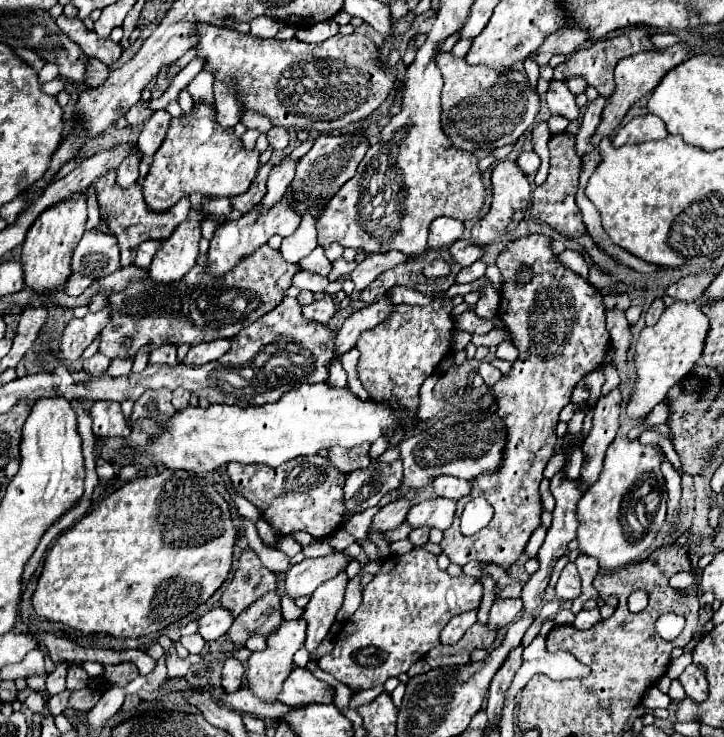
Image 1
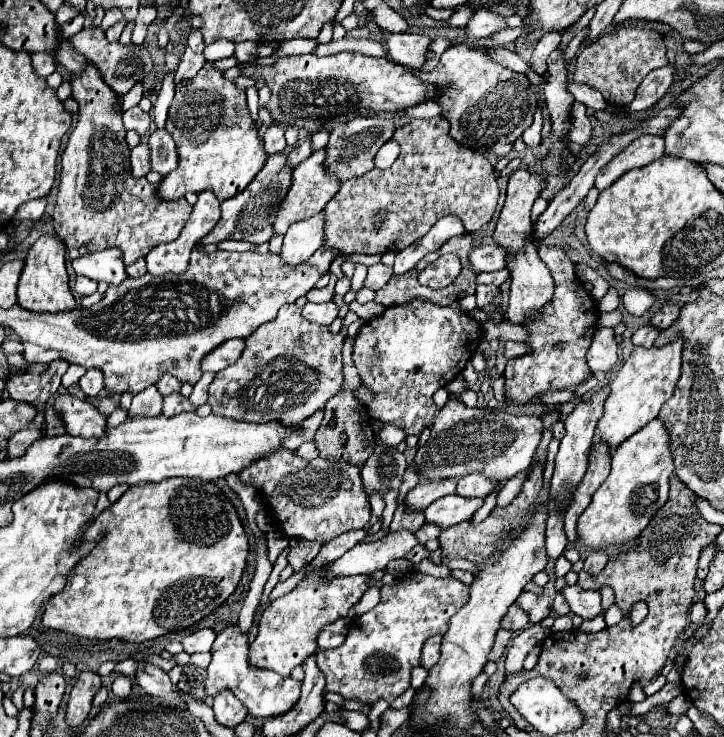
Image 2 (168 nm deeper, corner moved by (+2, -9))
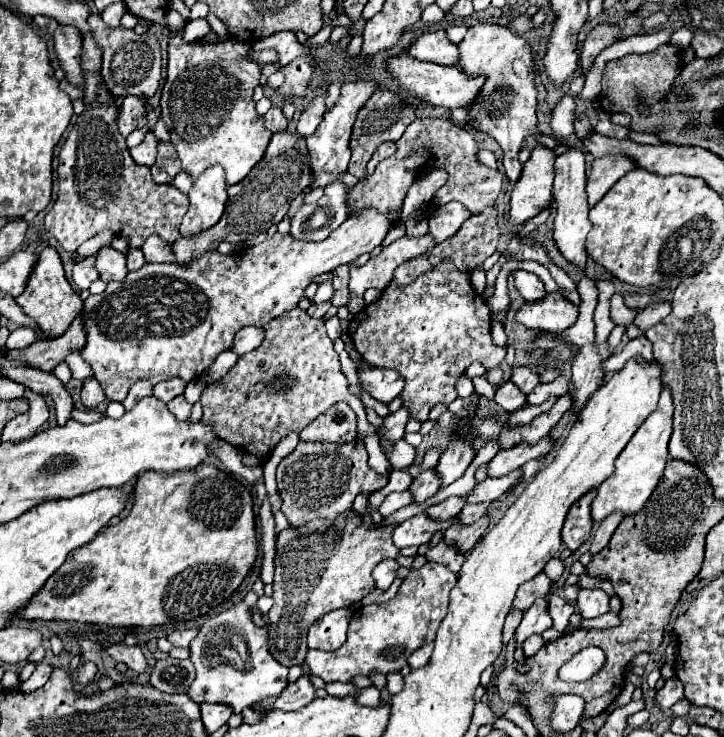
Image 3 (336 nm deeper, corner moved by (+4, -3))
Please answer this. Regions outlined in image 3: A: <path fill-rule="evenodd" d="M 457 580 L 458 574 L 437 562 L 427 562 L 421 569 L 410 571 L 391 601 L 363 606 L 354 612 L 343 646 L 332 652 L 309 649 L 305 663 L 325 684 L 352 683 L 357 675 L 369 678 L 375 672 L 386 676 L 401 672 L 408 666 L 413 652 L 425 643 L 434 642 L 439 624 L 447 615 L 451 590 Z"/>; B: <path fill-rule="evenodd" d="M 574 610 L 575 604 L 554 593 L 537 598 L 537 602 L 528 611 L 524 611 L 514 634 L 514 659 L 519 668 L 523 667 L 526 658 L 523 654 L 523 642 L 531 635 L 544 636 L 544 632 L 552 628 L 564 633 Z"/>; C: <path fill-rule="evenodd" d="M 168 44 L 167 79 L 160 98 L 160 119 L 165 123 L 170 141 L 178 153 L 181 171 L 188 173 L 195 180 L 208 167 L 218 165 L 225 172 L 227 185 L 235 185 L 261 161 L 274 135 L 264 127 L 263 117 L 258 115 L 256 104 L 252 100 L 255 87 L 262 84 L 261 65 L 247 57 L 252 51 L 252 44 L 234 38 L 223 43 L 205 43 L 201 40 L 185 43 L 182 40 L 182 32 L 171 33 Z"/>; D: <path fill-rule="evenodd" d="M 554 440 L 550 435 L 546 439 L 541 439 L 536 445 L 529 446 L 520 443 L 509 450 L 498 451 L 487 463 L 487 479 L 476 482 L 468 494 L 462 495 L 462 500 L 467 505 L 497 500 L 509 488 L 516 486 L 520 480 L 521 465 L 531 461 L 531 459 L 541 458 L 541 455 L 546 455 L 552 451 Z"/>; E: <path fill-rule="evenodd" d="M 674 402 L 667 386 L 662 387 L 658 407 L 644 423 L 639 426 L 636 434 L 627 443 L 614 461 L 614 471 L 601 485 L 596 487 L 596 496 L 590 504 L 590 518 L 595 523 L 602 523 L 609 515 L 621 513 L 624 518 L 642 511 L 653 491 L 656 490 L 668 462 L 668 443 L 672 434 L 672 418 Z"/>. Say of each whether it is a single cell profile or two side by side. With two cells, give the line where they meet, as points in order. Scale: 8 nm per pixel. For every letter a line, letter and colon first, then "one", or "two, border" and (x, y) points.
A: one
B: two, border (547, 597), (547, 612), (551, 619), (552, 627)
C: one
D: two, border (519, 469), (516, 468), (503, 476), (488, 477)
E: one

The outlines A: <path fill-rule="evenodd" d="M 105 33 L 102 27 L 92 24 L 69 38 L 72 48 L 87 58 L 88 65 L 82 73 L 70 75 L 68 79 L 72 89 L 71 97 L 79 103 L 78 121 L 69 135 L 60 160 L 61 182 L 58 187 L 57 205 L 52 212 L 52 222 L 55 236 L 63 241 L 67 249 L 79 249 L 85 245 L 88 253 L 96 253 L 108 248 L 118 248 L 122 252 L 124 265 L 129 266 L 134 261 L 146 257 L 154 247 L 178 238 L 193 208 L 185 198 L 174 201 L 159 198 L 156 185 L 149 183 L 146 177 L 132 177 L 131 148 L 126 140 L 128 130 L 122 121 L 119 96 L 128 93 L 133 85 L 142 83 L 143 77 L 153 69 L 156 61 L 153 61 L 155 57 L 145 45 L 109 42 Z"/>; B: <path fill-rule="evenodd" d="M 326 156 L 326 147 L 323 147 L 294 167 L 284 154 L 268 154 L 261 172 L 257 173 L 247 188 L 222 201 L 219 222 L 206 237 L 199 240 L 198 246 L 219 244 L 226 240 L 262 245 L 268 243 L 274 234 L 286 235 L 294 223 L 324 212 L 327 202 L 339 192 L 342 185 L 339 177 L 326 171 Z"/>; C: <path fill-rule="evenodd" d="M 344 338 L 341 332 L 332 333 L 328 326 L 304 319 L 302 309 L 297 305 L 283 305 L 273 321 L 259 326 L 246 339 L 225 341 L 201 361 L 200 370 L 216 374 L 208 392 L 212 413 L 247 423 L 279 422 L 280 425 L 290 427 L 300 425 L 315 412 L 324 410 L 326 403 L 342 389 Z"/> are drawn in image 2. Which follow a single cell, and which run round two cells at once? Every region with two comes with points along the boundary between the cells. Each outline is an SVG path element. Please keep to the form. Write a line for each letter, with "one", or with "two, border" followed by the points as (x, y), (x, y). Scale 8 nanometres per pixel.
A: two, border (88, 62), (91, 62), (96, 67), (102, 79), (118, 96)
B: two, border (295, 167), (291, 173), (290, 186), (273, 218), (271, 227), (274, 233)
C: two, border (245, 339), (244, 349), (238, 358), (216, 374)

